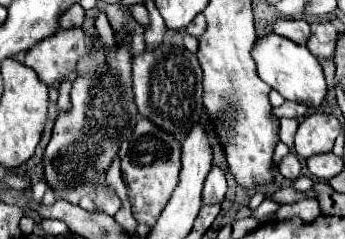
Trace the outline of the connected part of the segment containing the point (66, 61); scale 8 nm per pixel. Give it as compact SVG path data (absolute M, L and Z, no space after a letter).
M81 27L57 29L51 37L41 39L27 51L25 63L47 85L59 83L67 73L75 69L81 55L87 53L87 37Z

